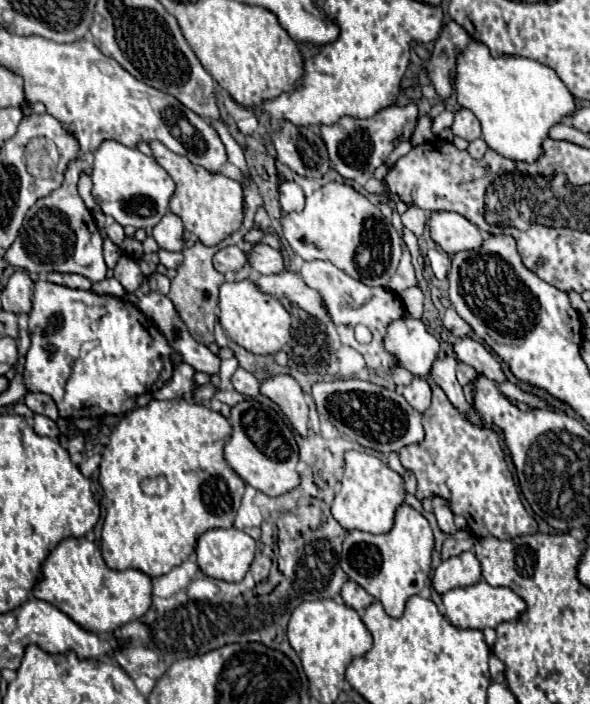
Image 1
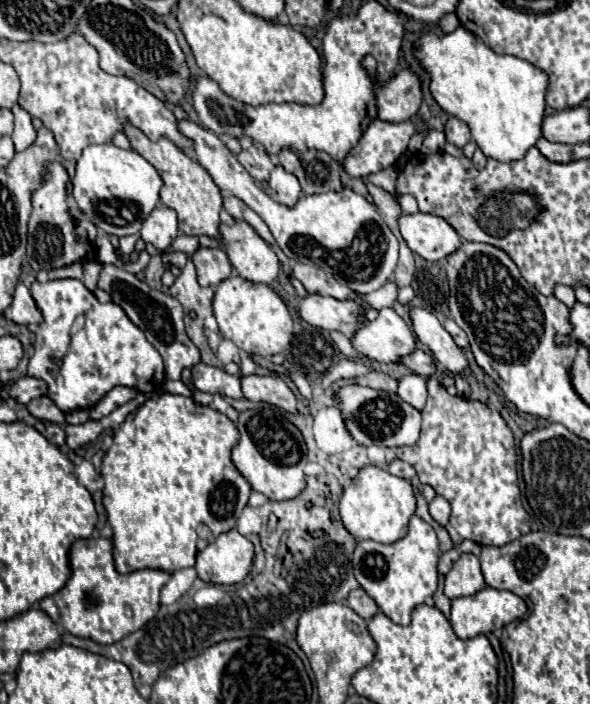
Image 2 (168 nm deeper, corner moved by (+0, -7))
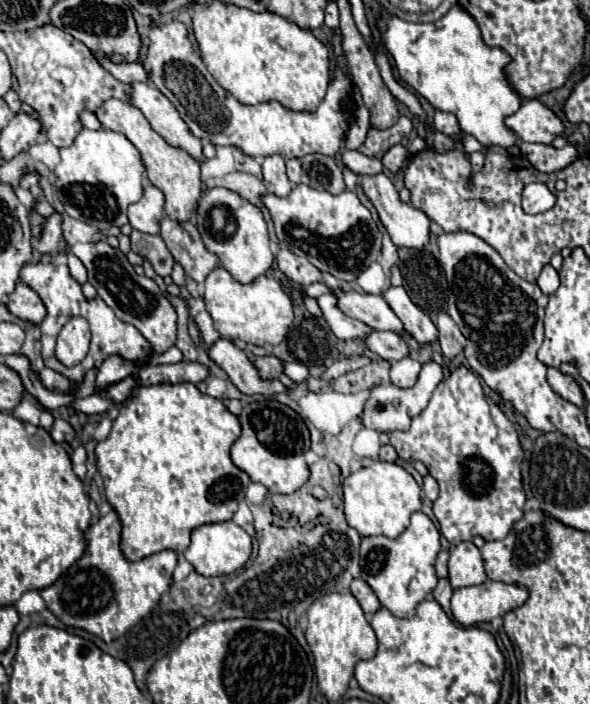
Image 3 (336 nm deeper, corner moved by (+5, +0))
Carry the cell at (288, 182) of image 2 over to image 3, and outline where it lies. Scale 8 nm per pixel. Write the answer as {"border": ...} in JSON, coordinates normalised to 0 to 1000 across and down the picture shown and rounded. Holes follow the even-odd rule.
{"border":[[[456,220],[446,226],[446,263],[469,280],[490,277],[493,260],[486,254],[483,226],[476,220]]]}

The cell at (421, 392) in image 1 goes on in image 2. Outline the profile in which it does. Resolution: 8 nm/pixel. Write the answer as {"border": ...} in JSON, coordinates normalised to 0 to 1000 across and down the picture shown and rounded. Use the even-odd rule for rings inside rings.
{"border":[[[705,531],[685,534],[675,545],[675,563],[685,571],[692,571],[695,577],[702,577],[705,582],[719,582],[719,577],[722,577],[722,540]]]}

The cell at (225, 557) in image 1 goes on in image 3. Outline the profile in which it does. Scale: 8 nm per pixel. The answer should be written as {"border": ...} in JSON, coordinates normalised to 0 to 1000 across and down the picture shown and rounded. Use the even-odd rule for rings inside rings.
{"border":[[[395,740],[354,743],[354,746],[344,746],[344,749],[334,749],[324,757],[324,774],[317,777],[317,783],[310,788],[331,805],[331,811],[347,817],[347,820],[368,820],[368,817],[395,814],[422,797],[422,791],[425,791],[425,763],[415,757],[415,751],[408,751]]]}

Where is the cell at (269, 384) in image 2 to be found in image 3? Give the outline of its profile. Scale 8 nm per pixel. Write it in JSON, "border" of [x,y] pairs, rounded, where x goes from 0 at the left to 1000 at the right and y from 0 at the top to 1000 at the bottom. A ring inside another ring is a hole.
{"border":[[[368,482],[361,487],[361,493],[354,496],[354,507],[388,533],[388,541],[419,561],[429,558],[449,558],[449,561],[463,561],[463,558],[480,558],[486,555],[486,550],[476,541],[446,541],[432,521],[425,518],[425,513],[415,507],[415,499],[398,490],[392,482]]]}

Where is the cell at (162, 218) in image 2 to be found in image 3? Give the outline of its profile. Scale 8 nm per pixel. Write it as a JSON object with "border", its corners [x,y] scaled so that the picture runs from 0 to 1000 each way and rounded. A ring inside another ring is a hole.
{"border":[[[246,254],[242,257],[242,280],[215,297],[222,322],[239,331],[256,331],[256,334],[269,331],[276,291],[280,291],[276,274]]]}

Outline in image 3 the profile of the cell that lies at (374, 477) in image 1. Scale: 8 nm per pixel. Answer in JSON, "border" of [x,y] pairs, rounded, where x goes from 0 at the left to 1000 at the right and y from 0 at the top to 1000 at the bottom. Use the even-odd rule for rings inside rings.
{"border":[[[632,655],[625,663],[595,672],[581,683],[581,703],[588,743],[605,751],[612,763],[653,760],[669,766],[693,749],[697,729],[714,726],[714,692],[700,675],[673,658]]]}

